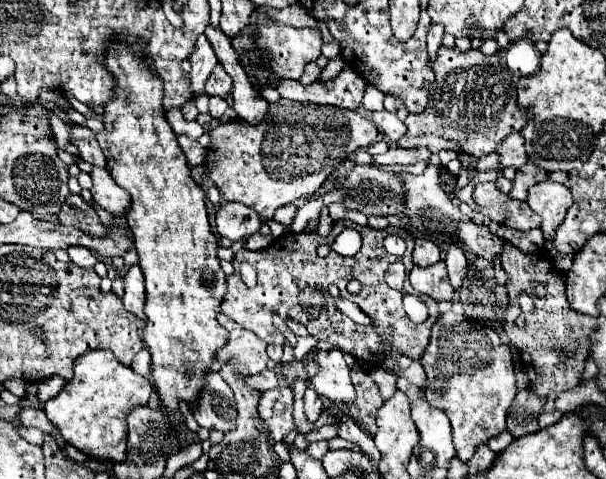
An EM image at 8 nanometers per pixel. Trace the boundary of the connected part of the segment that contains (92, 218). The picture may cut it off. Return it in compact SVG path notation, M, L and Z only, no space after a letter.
M69 194L69 200L65 200L65 204L61 204L57 220L65 226L75 226L75 228L91 232L95 236L103 236L103 230L105 230L97 212L79 194Z

